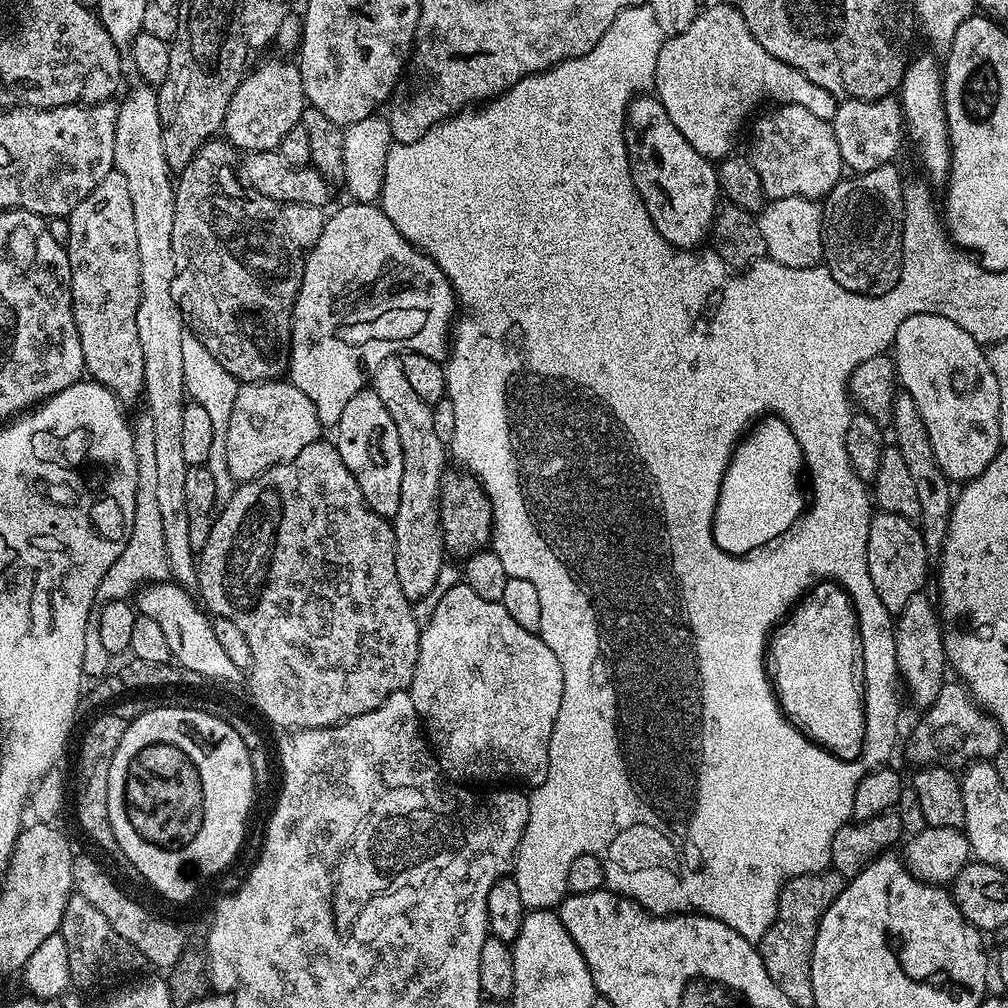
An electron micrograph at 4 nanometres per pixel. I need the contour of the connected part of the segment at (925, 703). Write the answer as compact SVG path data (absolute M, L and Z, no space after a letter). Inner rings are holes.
M921 594L910 598L906 606L895 617L896 629L896 670L899 679L908 687L908 696L917 704L920 710L929 708L938 698L938 690L946 683L946 661L944 659L944 634L942 617L937 605L928 597Z

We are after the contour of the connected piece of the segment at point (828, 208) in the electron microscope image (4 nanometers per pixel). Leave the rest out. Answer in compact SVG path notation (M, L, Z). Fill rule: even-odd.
M895 163L883 164L869 172L849 175L849 180L848 177L841 178L822 200L823 263L838 286L851 292L860 292L863 296L883 296L896 285L900 277L904 176L896 167Z

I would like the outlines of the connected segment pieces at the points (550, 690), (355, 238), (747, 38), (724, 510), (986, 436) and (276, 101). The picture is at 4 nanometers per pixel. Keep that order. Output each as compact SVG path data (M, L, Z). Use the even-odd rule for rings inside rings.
M462 582L442 594L438 610L434 610L428 625L420 629L418 662L410 691L440 771L449 780L468 782L471 776L500 776L505 768L528 784L529 789L542 786L546 782L550 734L554 718L558 718L558 706L562 706L563 689L562 666L558 666L554 650L537 633L522 630L506 614L503 604L478 598Z
M355 202L347 203L342 205L333 216L331 213L325 219L322 238L318 238L318 242L307 253L302 282L300 283L300 293L297 294L292 307L292 339L288 346L287 379L294 386L298 386L298 390L302 390L302 394L306 394L306 398L310 398L310 402L314 402L314 406L320 415L321 425L328 430L335 429L338 418L342 418L342 410L346 410L350 398L354 398L354 394L358 394L363 388L369 387L372 375L378 370L378 366L382 366L382 362L399 357L405 352L426 354L426 358L443 361L450 352L450 333L453 331L454 321L458 315L456 295L446 278L446 274L442 274L440 267L427 254L414 247L397 230L394 222L390 222L390 218L386 218L386 214L379 206Z
M728 2L712 4L705 12L697 11L694 22L682 34L665 39L662 50L658 50L654 95L662 102L670 122L678 126L682 138L713 162L733 155L732 147L744 119L751 117L763 100L773 100L776 106L797 104L829 122L838 103L822 86L814 86L806 74L762 50L758 38L750 34L746 18Z
M765 414L744 433L724 471L712 523L714 542L728 556L744 556L790 530L805 507L806 461L802 446L781 416Z
M914 314L898 326L894 345L898 384L914 398L922 422L926 422L934 458L949 482L978 478L1002 447L998 378L981 360L981 345L962 326L954 326L950 318Z
M264 60L256 69L245 71L243 80L240 81L240 85L234 90L234 94L230 98L228 103L228 109L224 115L224 127L222 129L223 139L227 140L232 145L233 149L239 150L241 153L245 152L275 152L280 147L282 138L286 138L286 133L290 130L294 130L294 126L299 124L302 114L306 107L306 101L304 99L304 91L302 90L302 74L300 73L299 63L293 62L292 64L288 60Z

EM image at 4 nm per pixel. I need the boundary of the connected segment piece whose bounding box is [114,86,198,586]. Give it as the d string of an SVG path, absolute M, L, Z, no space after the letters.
M139 86L124 101L118 104L118 126L114 130L115 171L126 178L130 189L130 202L134 202L134 230L138 233L138 262L140 263L140 301L138 302L138 342L142 346L142 366L144 367L143 397L147 400L146 412L153 419L155 433L156 459L156 501L162 517L163 541L166 542L166 556L169 559L171 579L181 586L196 584L197 553L190 546L190 528L186 519L186 474L190 465L182 455L182 410L186 403L186 393L182 372L181 337L186 329L184 315L174 302L172 283L176 273L174 262L174 202L176 190L174 173L162 154L162 122L158 114L157 89L152 86Z

